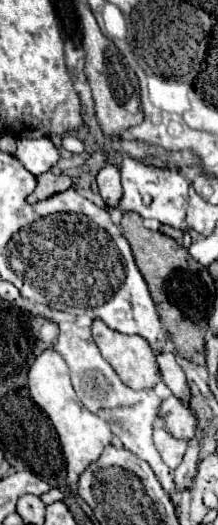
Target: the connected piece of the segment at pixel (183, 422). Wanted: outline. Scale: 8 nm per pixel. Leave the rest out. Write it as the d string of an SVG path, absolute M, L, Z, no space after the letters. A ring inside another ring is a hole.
M173 395L159 405L159 417L165 421L169 435L175 439L191 439L197 431L193 409Z

